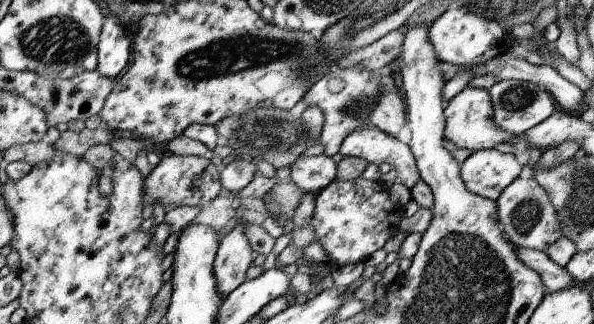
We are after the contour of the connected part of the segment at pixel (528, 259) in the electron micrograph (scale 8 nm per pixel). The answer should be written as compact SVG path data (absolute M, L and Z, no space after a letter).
M517 247L517 256L528 267L538 272L548 294L567 290L576 285L575 279L570 275L566 266L553 262L546 252Z

